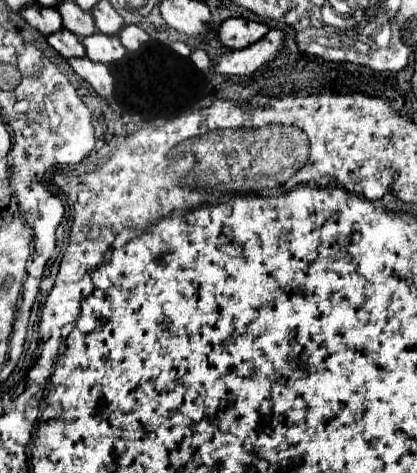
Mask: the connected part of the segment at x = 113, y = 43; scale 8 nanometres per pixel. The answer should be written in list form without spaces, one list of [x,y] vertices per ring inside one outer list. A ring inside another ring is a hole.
[[[93,34],[87,38],[81,38],[87,58],[91,58],[93,62],[103,62],[103,64],[113,64],[125,58],[127,50],[125,46],[119,42],[119,36],[107,36],[107,34]]]

